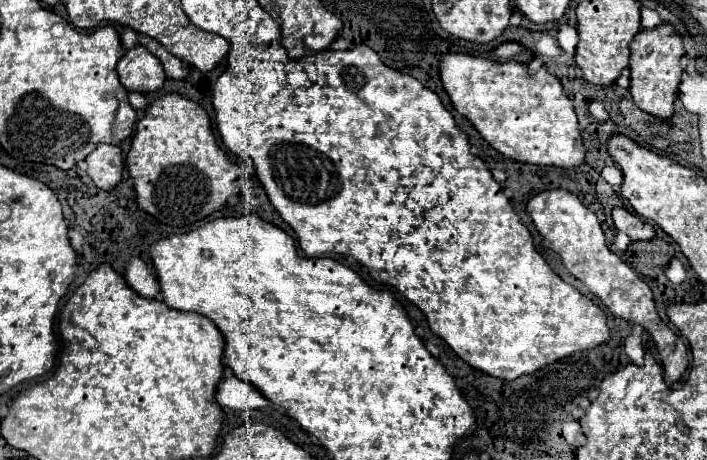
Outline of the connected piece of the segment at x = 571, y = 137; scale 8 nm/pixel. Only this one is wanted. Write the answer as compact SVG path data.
M448 53L440 61L440 79L446 93L452 99L452 105L460 115L472 121L478 133L504 157L510 157L520 163L532 165L556 165L574 169L584 161L582 137L578 133L578 119L572 107L570 97L564 93L558 77L550 75L544 67L530 71L526 63L520 61L494 61L464 53Z

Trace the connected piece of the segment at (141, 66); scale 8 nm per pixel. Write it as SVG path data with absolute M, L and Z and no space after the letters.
M142 45L128 49L120 57L116 69L118 69L118 77L120 77L122 85L128 91L154 93L156 89L162 87L162 83L166 79L166 73L164 73L158 57L148 53L146 47L142 47Z

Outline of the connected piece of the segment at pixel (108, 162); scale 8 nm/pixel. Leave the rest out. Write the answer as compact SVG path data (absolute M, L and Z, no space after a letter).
M100 143L96 149L86 157L88 175L92 177L94 185L110 191L122 179L122 149L118 145Z

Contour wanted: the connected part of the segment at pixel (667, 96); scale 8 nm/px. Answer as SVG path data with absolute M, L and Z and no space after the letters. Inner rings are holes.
M662 23L654 29L642 29L634 35L630 55L630 93L634 103L642 111L648 111L650 115L656 115L660 119L668 119L674 113L674 99L684 71L682 57L684 57L682 35L670 23Z

